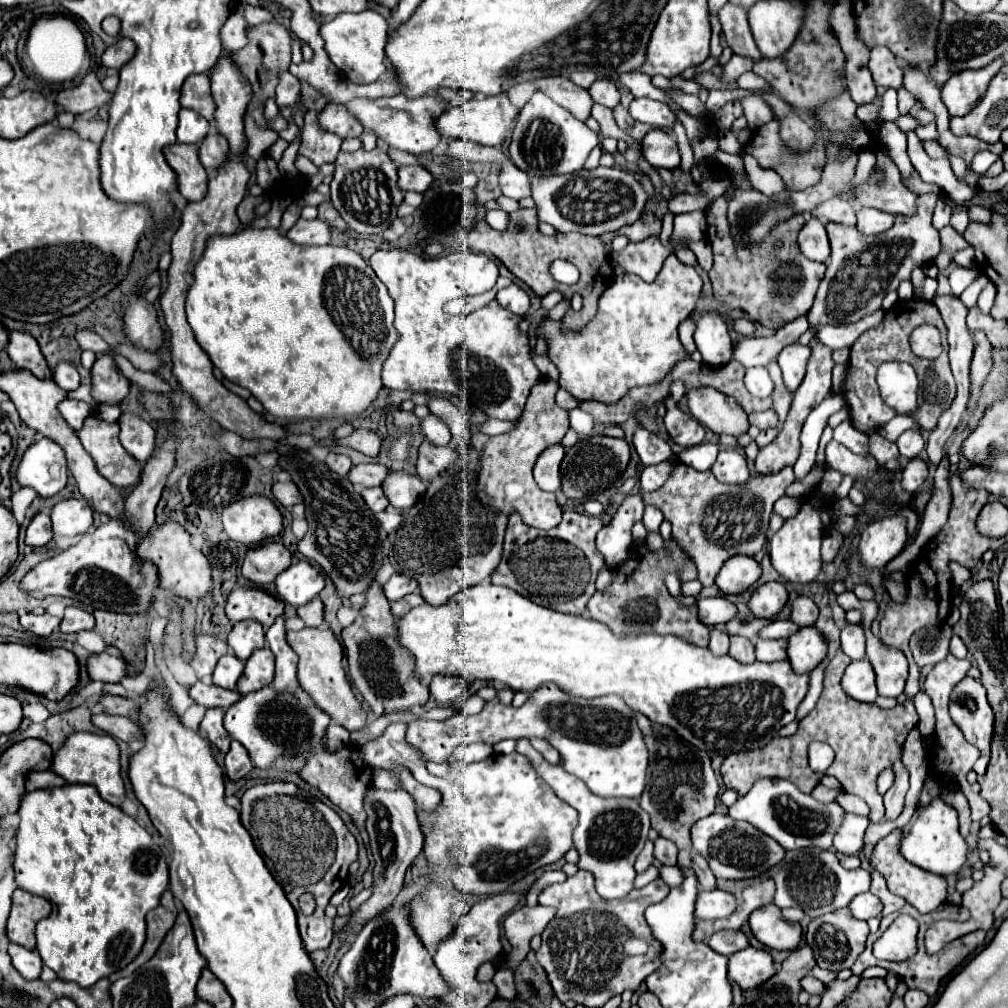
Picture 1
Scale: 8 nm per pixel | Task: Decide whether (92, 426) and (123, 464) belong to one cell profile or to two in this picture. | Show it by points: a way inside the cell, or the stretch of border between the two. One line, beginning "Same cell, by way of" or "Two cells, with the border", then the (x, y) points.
Same cell, by way of (104, 447)

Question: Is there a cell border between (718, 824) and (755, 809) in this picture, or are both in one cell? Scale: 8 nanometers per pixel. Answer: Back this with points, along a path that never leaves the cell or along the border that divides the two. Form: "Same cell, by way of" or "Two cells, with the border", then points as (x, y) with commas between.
Two cells, with the border (728, 814), (733, 819), (748, 821), (753, 827), (765, 833), (765, 835), (775, 839), (788, 852)

